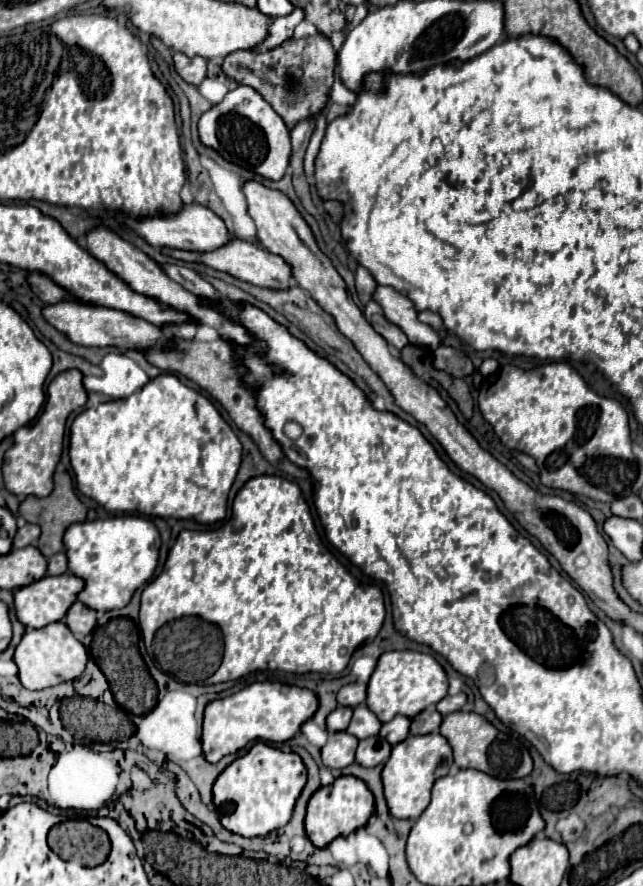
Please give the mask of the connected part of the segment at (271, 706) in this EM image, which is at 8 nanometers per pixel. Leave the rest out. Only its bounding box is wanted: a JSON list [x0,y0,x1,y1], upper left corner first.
[202,681,318,763]

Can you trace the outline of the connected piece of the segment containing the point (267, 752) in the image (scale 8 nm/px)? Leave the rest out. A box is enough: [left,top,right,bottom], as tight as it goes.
[212,743,306,837]

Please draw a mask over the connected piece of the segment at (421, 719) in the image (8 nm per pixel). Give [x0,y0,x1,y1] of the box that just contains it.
[410,707,442,735]

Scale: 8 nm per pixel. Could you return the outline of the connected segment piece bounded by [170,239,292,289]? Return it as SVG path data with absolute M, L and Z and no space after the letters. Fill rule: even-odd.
M232 239L226 245L214 249L214 251L206 251L206 253L198 253L198 251L186 251L186 249L170 249L170 257L186 261L186 263L202 263L210 269L216 271L224 271L240 281L248 281L252 285L258 287L272 287L272 289L284 289L288 287L288 279L292 275L290 267L284 263L282 257L268 253L266 249L256 249L254 245L242 241L242 239Z

